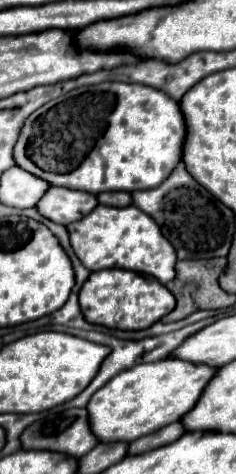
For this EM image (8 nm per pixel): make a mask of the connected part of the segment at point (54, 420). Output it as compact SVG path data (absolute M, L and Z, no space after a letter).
M68 408L62 412L48 412L44 418L36 420L22 432L20 442L22 442L22 450L52 450L52 452L68 454L72 458L82 458L98 444L96 436L90 432L88 412L76 408Z

